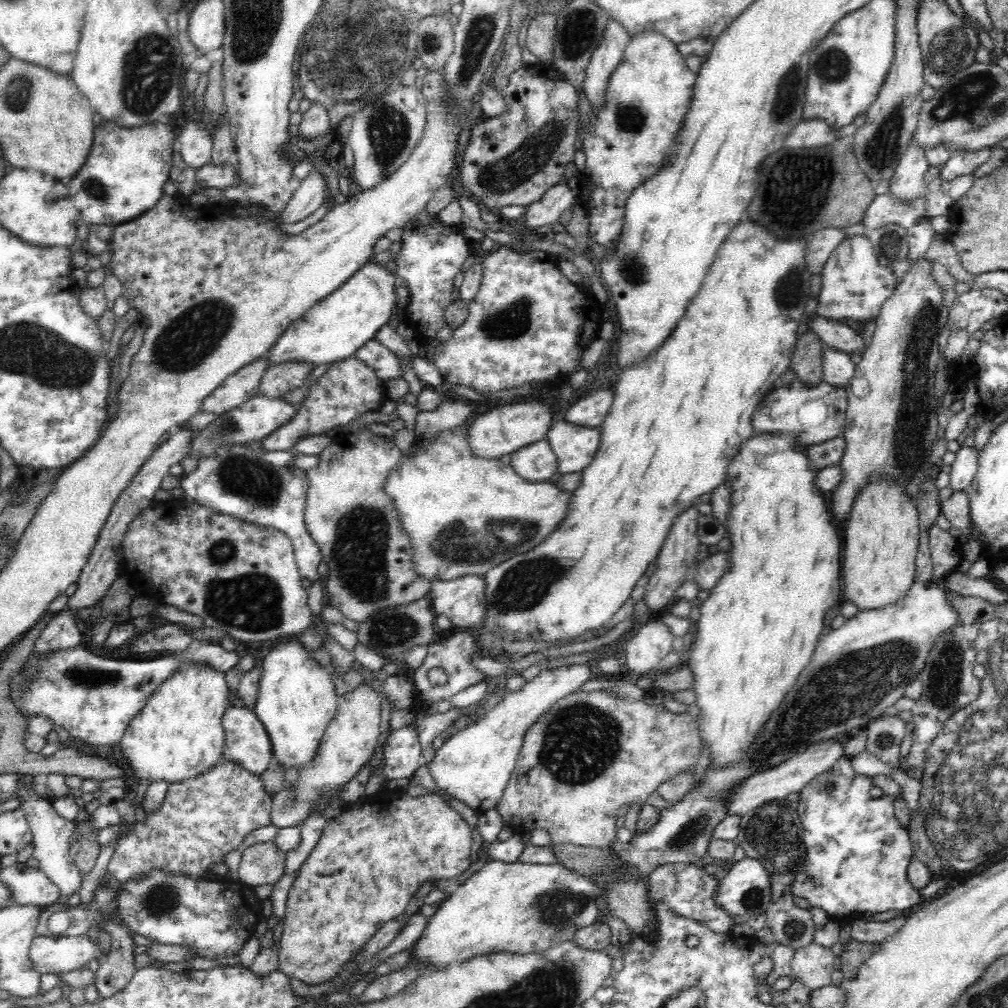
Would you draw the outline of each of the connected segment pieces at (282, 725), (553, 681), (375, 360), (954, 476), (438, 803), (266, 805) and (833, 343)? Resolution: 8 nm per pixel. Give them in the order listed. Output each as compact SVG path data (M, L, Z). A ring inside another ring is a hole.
M289 637L284 642L276 644L274 648L266 656L262 658L262 663L260 664L261 669L261 679L259 682L259 691L257 694L256 702L254 704L253 711L256 716L260 719L260 722L266 727L267 734L270 738L270 746L272 747L272 756L278 759L278 763L285 769L290 768L290 766L296 766L298 771L303 769L315 756L318 750L318 745L322 741L322 738L326 732L326 727L328 723L334 718L337 710L337 695L336 689L334 688L334 683L330 678L330 673L324 670L324 667L320 665L316 660L310 657L310 651L302 645L302 642L298 641L297 637Z
M588 663L546 669L526 681L518 691L508 692L492 710L443 742L429 762L437 788L458 798L476 814L494 809L502 798L520 752L525 731L540 714L560 698L568 696L590 680Z
M375 338L362 345L354 355L359 361L366 363L376 377L383 381L402 377L399 358Z
M962 446L956 452L956 460L948 470L950 488L954 491L965 491L973 482L979 468L979 451L975 447Z
M407 793L402 794L398 800L392 800L386 810L374 812L374 804L364 804L360 797L355 802L345 805L342 814L333 817L324 826L321 837L312 849L309 856L301 864L298 876L292 883L286 901L285 920L283 924L284 932L282 940L279 943L279 970L289 978L295 978L304 984L314 985L322 982L330 982L343 972L355 954L363 952L364 946L370 941L372 936L384 926L388 921L395 919L403 914L408 906L408 901L416 894L416 891L424 884L431 882L432 888L437 887L437 881L440 879L454 878L460 876L467 868L470 868L470 846L472 844L472 831L466 820L454 809L452 809L442 797L438 794L428 793L423 796L411 797Z
M222 756L219 761L216 761L216 764L211 769L206 769L202 774L199 774L198 777L170 783L162 804L151 813L148 813L144 822L136 822L133 827L126 826L126 828L121 832L120 838L116 840L115 851L108 863L107 872L122 884L128 882L130 878L137 878L137 880L140 880L140 878L146 878L146 874L148 874L150 870L154 870L154 868L159 868L168 874L183 874L183 876L187 876L188 878L201 878L201 876L206 874L206 870L208 870L212 864L220 864L220 862L224 863L224 856L226 856L228 852L232 852L232 850L236 850L236 848L246 840L246 836L248 836L250 832L254 832L254 830L258 830L258 828L270 824L272 802L273 799L268 795L268 793L266 793L264 783L262 783L259 775L248 772L246 769L242 768L242 765L229 761Z
M812 314L809 322L808 331L816 333L825 347L841 350L849 355L856 354L856 352L863 353L866 350L862 334L848 325L816 314Z

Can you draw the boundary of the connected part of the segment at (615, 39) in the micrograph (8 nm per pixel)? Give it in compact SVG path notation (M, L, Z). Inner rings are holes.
M613 18L604 20L602 42L594 50L582 82L582 91L590 101L593 112L598 112L604 106L603 96L608 79L622 61L624 50L629 42L629 35L620 22Z

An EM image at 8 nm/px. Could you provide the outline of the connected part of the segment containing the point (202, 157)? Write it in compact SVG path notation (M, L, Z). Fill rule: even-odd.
M189 120L178 135L178 150L185 163L194 170L210 163L213 136L207 126L200 121Z

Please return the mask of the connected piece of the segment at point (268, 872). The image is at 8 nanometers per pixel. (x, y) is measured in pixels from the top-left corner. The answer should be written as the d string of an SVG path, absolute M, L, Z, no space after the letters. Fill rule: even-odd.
M272 841L255 843L242 852L239 881L250 887L276 884L286 872L286 853Z

